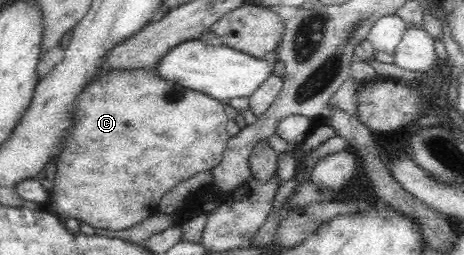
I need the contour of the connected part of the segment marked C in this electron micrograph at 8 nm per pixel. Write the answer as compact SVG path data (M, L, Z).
M116 69L102 72L101 75L98 75L86 87L85 91L77 97L77 101L73 104L73 115L72 119L69 120L69 129L67 130L69 131L69 135L65 137L65 147L60 149L60 155L58 155L57 162L55 163L57 165L57 171L54 179L54 187L49 191L49 210L62 215L65 219L78 219L80 222L88 223L88 225L92 225L92 227L98 229L112 229L112 231L130 229L133 225L138 225L138 223L144 221L148 212L155 212L161 201L160 199L172 187L176 187L180 181L186 181L186 179L194 177L200 171L210 171L210 169L214 169L222 161L224 149L231 139L226 131L228 121L223 103L211 102L210 97L205 94L182 87L175 82L161 79L157 75L157 71L146 69L134 69L132 71Z

